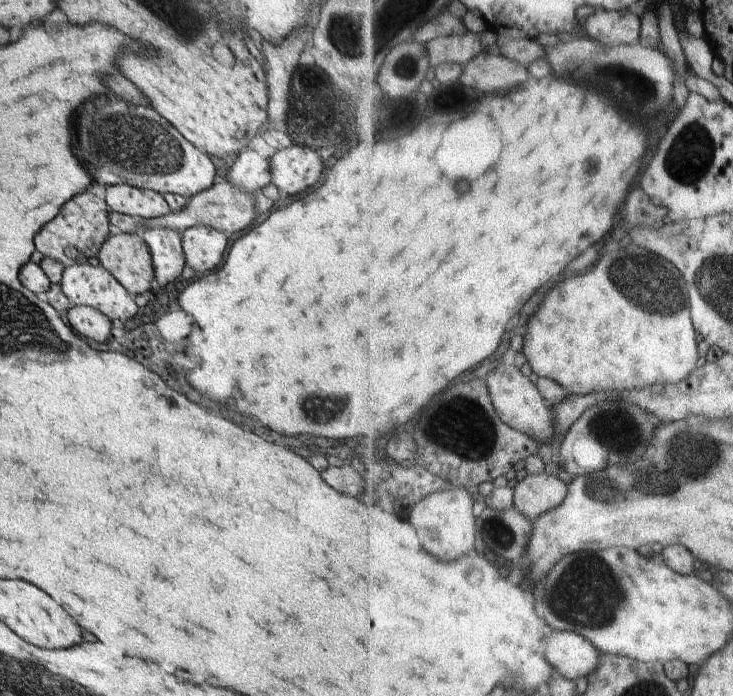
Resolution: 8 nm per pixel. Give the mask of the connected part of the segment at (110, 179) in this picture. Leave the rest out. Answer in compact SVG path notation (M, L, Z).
M116 94L98 96L90 102L84 102L78 110L78 160L92 174L91 178L98 184L130 185L139 189L150 189L157 193L172 193L191 197L209 189L214 184L216 169L208 155L197 149L173 124L150 106L126 104Z

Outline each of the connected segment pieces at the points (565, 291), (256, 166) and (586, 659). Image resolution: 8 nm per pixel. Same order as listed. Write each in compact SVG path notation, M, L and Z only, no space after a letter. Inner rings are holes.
M628 234L624 240L619 241L620 249L610 251L603 256L603 259L598 263L598 266L589 273L583 275L576 275L560 282L552 290L542 308L532 316L530 320L530 332L524 340L524 353L528 358L532 370L541 377L548 377L557 380L563 384L570 393L579 395L589 395L590 393L599 393L600 391L607 391L610 389L630 390L635 388L649 387L655 384L662 386L669 383L678 383L682 380L690 379L694 371L697 371L698 360L700 360L700 342L701 333L698 332L695 324L690 301L690 292L688 292L688 280L674 262L661 256L652 249L642 246L640 243L632 240Z
M247 150L242 153L226 173L224 179L240 190L251 195L260 193L271 183L271 166L269 159L257 152Z
M556 630L545 644L545 655L565 677L589 677L604 653L588 637L574 631Z

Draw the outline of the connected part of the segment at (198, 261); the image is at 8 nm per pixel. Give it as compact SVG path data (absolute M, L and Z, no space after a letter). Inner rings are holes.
M190 227L181 235L185 265L205 274L216 270L231 243L229 236L208 227Z

